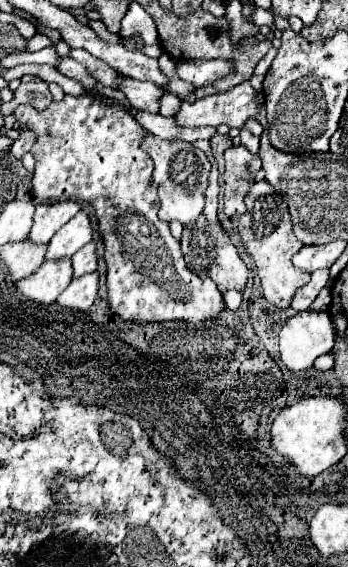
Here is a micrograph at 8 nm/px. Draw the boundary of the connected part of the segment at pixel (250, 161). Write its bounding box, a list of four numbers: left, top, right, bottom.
[224,145,260,217]

